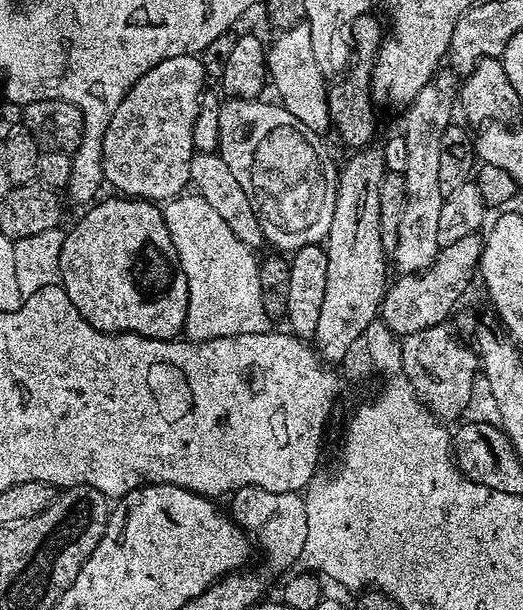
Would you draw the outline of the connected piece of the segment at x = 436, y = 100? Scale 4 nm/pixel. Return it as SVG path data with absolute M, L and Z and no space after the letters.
M439 79L425 84L416 98L405 109L406 145L408 146L408 166L402 171L406 187L404 214L400 214L400 230L396 238L396 250L392 254L392 264L402 274L417 274L433 262L438 253L436 225L440 222L440 206L444 199L440 190L440 146L444 130L452 126L450 120L456 116L456 92L449 84Z

